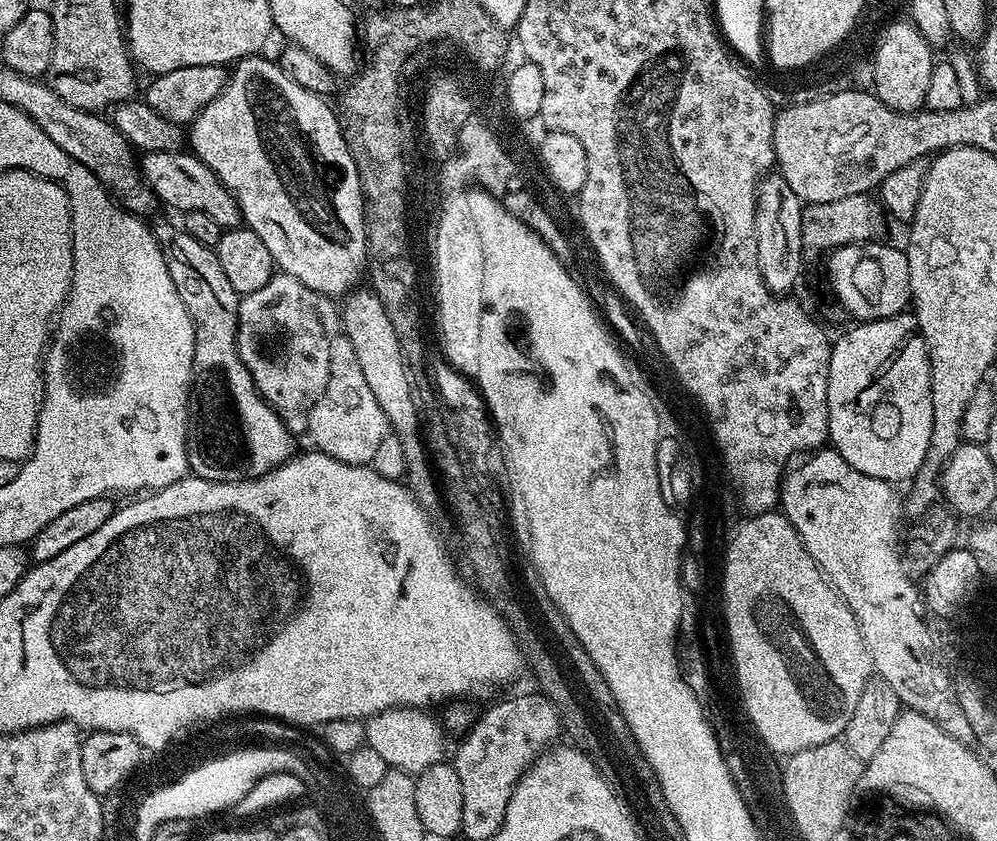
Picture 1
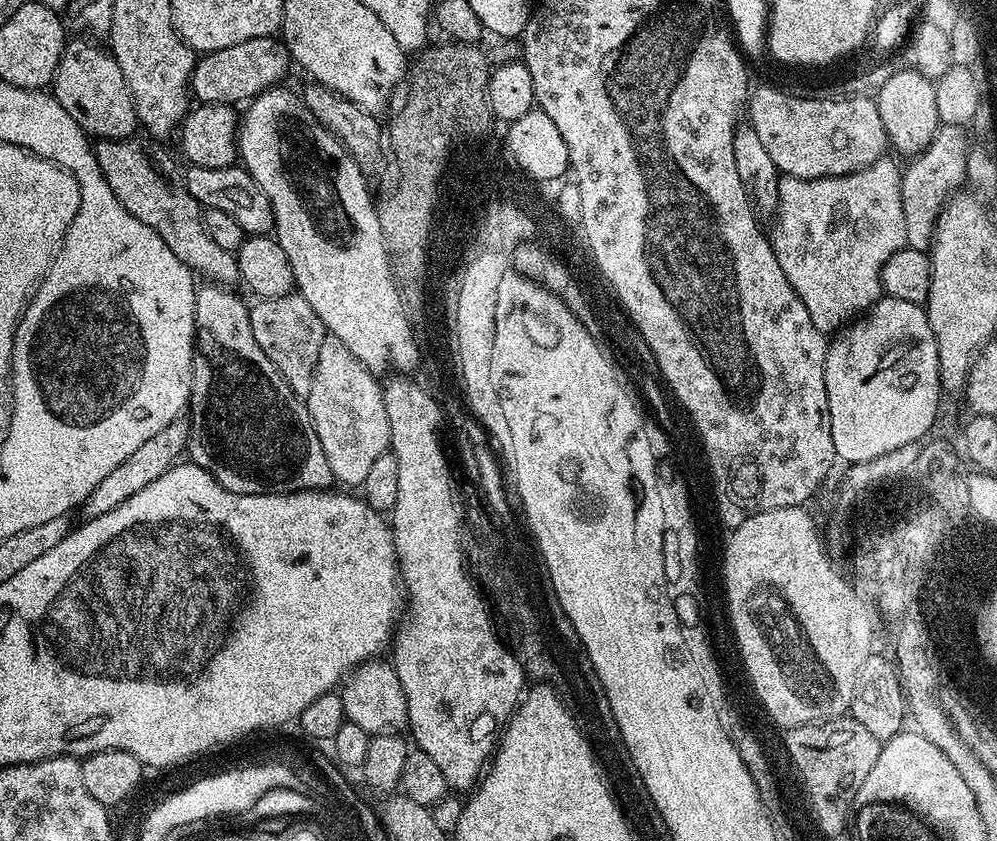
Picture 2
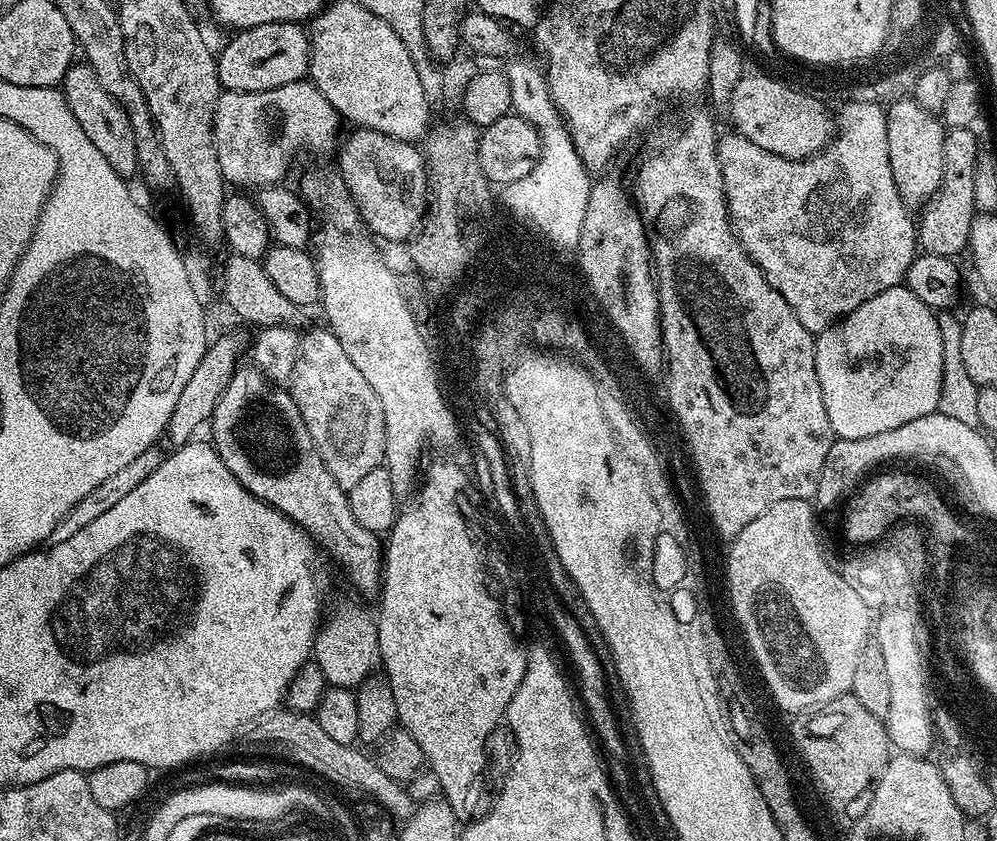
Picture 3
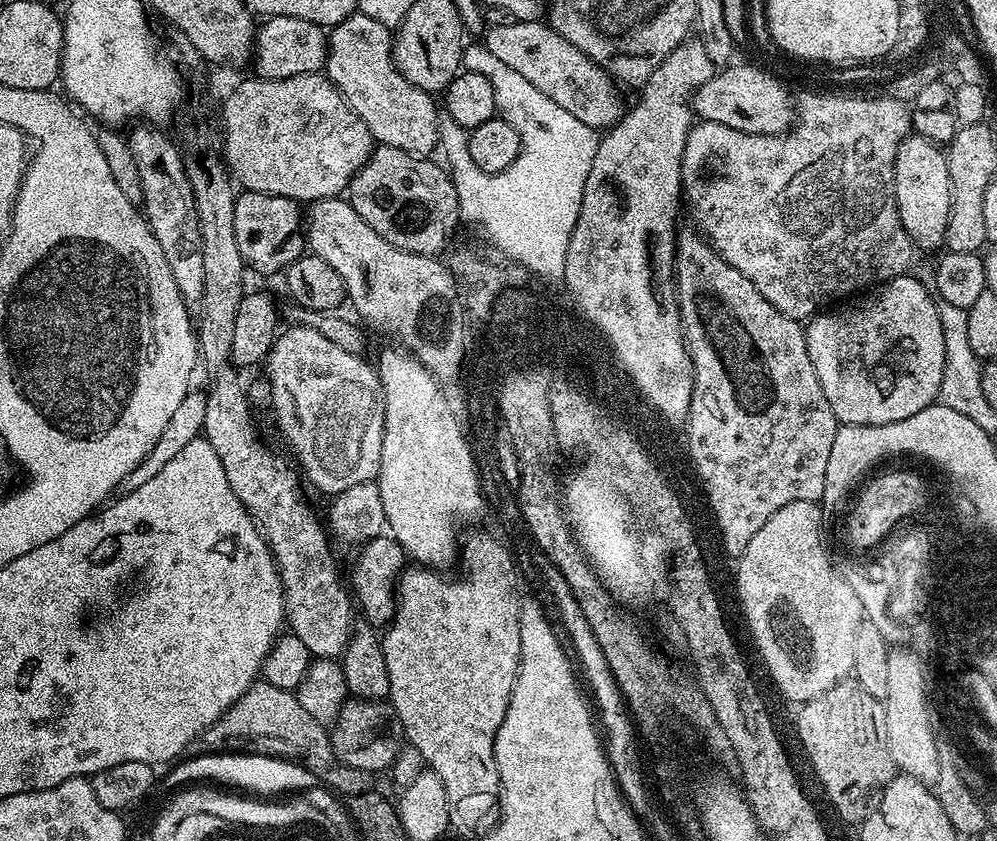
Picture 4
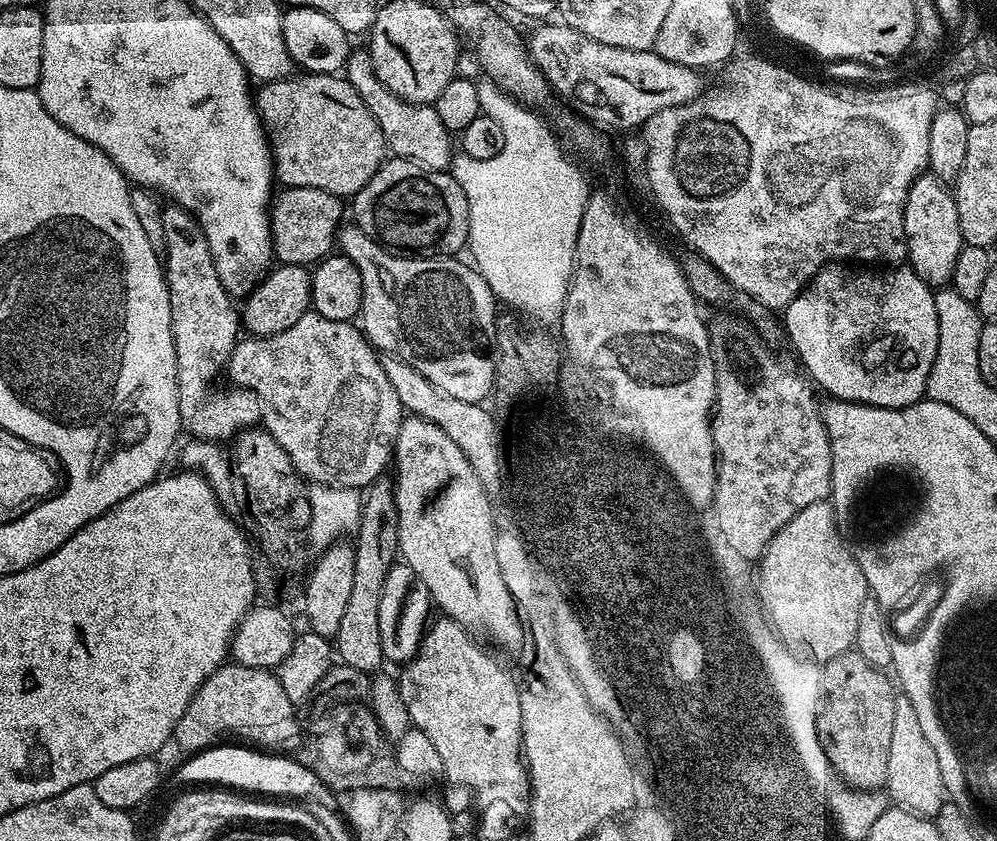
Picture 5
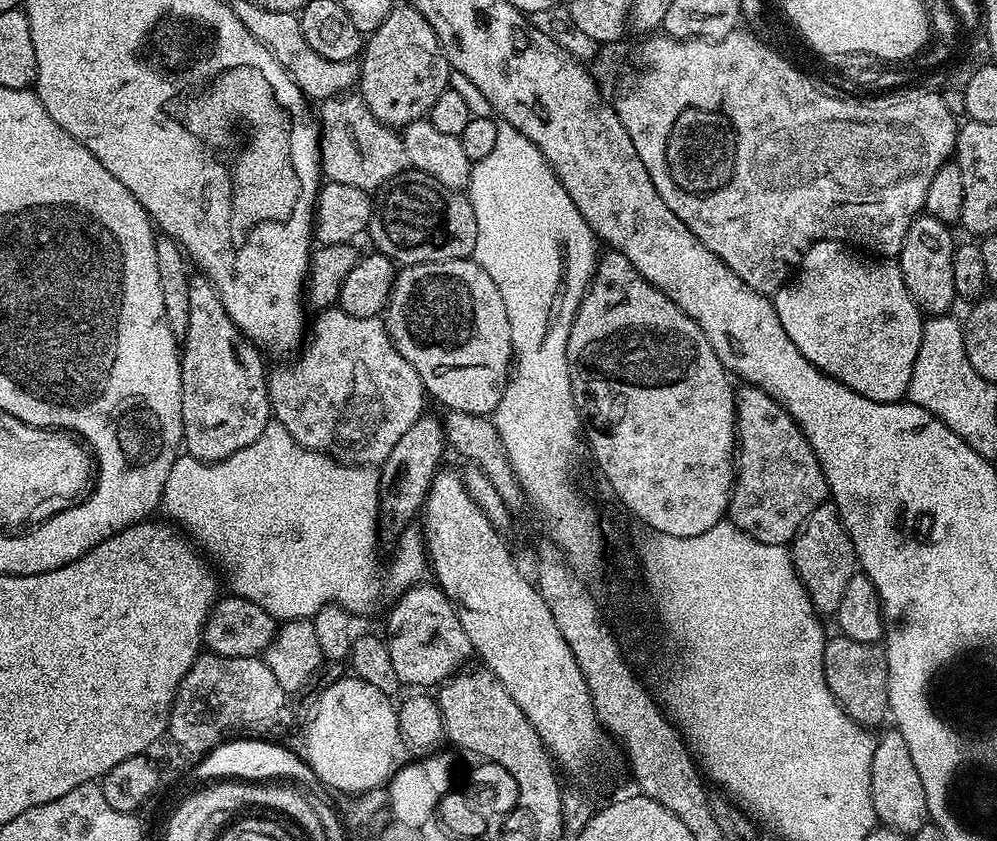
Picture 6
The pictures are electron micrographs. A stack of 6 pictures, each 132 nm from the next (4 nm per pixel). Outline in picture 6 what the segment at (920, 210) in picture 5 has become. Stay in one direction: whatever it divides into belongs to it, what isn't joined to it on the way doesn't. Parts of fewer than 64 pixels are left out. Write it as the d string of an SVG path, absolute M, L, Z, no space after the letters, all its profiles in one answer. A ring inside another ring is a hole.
M921 214L910 222L910 230L906 230L906 238L902 242L902 250L898 257L900 273L906 282L906 290L912 300L920 308L921 313L928 316L942 316L949 311L952 300L957 299L954 290L954 250L957 241L952 240L953 229L938 218Z

